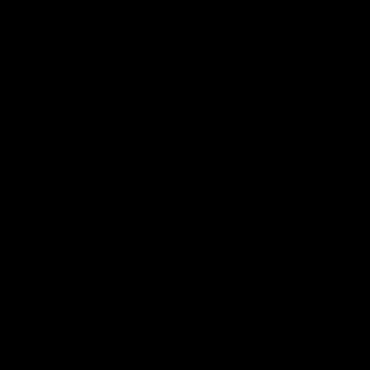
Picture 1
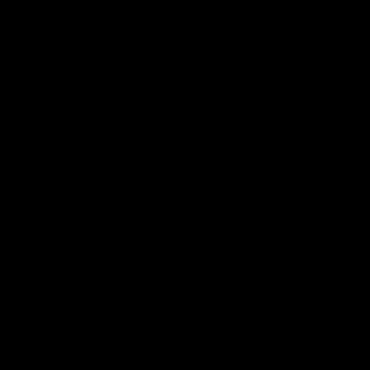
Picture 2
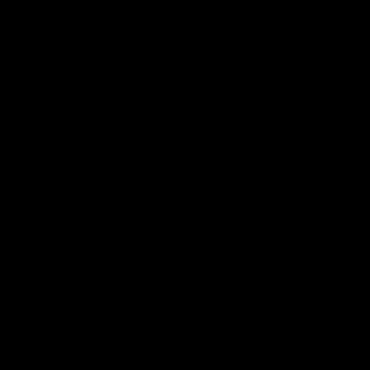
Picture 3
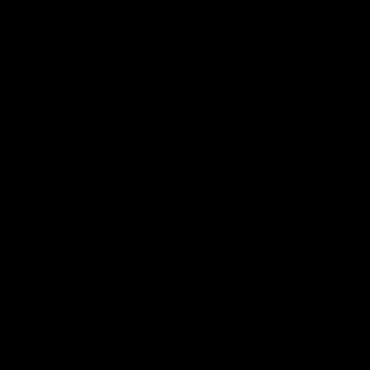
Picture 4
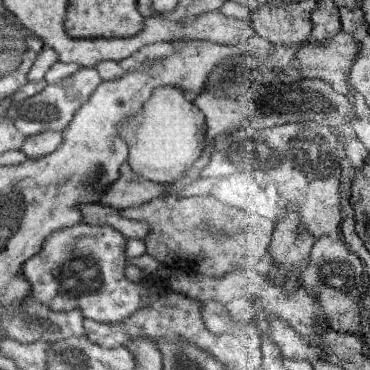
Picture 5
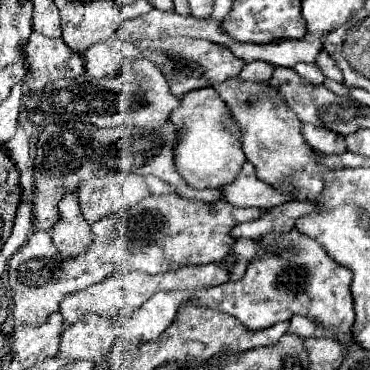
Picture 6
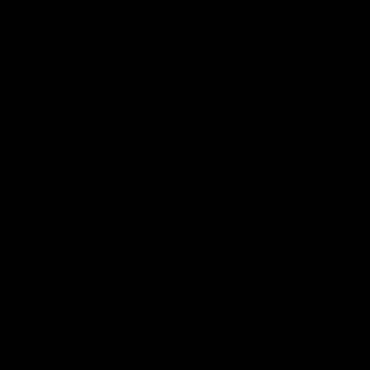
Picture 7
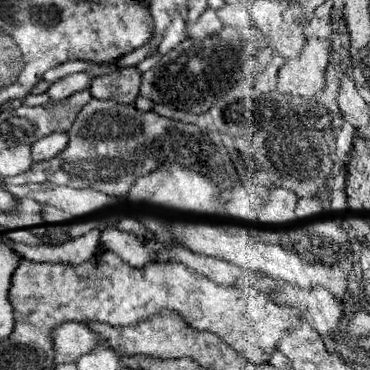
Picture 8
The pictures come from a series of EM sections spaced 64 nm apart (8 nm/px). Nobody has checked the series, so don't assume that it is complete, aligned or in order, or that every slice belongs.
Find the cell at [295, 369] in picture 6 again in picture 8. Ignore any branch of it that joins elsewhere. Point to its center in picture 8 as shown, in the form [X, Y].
[96, 368]

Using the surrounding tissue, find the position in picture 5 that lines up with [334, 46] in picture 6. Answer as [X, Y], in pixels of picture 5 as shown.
[35, 46]

